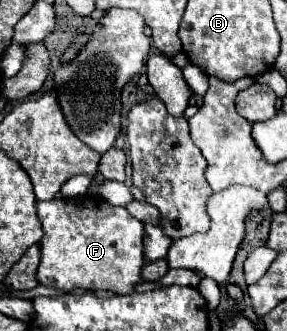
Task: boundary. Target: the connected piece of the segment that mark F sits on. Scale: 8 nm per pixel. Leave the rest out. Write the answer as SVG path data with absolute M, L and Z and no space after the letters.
M79 196L79 198L55 198L49 202L37 202L37 216L43 226L43 238L39 242L41 262L37 270L37 282L49 288L57 288L61 292L71 292L75 288L81 290L107 290L115 294L131 294L135 286L143 280L143 224L133 218L125 208L111 206L101 196Z

